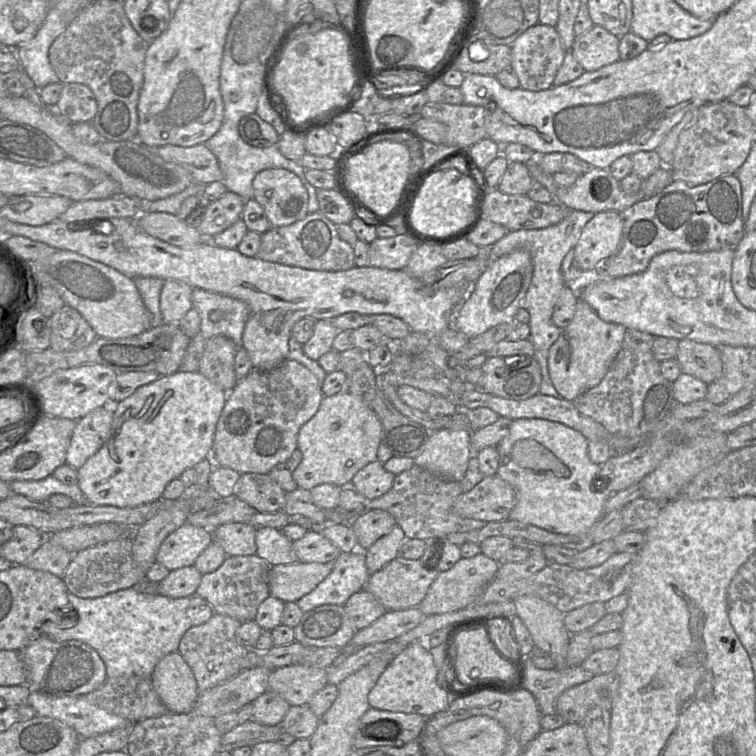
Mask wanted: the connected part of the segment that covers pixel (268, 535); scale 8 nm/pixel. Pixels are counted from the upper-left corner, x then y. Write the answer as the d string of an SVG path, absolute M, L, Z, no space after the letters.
M262 527L256 530L256 554L270 566L298 561L292 541L280 529Z

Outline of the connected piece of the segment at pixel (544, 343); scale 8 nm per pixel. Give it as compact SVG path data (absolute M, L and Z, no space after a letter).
M572 209L559 223L542 229L520 229L508 232L503 238L492 245L490 260L495 260L517 249L529 251L533 261L533 275L529 288L520 303L530 313L529 339L534 345L534 357L541 368L542 382L540 393L561 397L554 387L548 371L548 355L552 344L558 339L563 329L556 326L552 314L561 290L566 285L562 275L562 261L568 251L574 248L586 223L596 213Z

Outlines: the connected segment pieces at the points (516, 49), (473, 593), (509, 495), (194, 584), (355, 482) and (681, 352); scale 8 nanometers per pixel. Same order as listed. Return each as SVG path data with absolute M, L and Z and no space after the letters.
M537 23L524 31L510 47L511 68L516 73L521 88L541 91L553 86L554 78L566 54L555 27Z
M482 552L469 558L461 557L450 569L440 572L431 583L419 609L426 615L443 614L473 603L496 576L499 562Z
M498 475L484 476L468 492L454 501L454 510L465 518L484 522L508 519L516 502L513 487Z
M194 565L171 570L156 584L155 592L170 598L183 598L194 595L201 581L202 574Z
M379 460L372 461L361 468L350 484L355 490L371 500L385 494L393 485L395 475L383 467Z
M681 339L676 360L683 373L692 375L707 385L723 375L723 361L717 347L691 339Z

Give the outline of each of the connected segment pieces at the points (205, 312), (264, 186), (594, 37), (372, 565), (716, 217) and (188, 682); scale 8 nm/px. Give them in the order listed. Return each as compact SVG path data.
M193 288L192 304L200 315L201 328L199 333L191 339L187 347L185 357L179 368L179 371L182 372L197 372L199 370L199 362L203 355L206 341L213 336L227 336L238 347L242 346L243 332L249 318L249 307L244 301L202 288Z
M264 169L255 175L252 186L253 199L263 207L271 227L293 224L309 214L308 192L287 169Z
M593 25L587 32L576 36L570 51L585 71L596 71L620 60L619 40L605 28Z
M396 524L388 534L380 537L364 551L370 574L380 570L398 556L398 549L404 538L403 529Z
M735 174L720 176L700 185L690 185L681 180L673 180L660 193L643 198L620 212L623 232L618 251L599 263L595 268L601 278L619 278L643 272L651 259L664 251L707 252L725 247L736 247L745 235L742 216L742 188Z
M178 651L164 656L151 674L152 685L168 713L193 711L199 690L194 674Z

